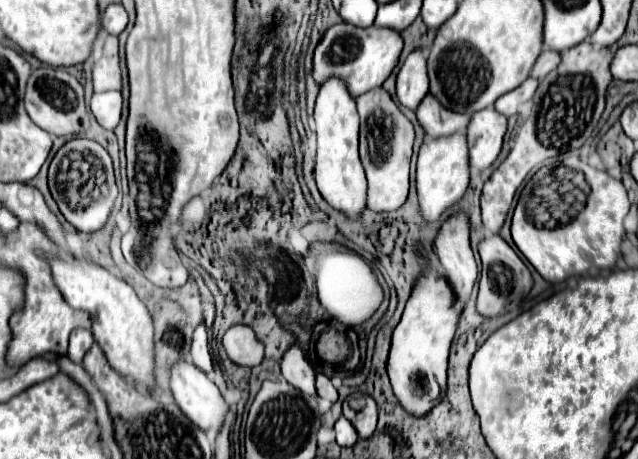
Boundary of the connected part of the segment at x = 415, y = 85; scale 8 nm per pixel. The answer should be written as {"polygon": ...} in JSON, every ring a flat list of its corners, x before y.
{"polygon":[[414,50,402,64,396,78,396,96,398,102,416,110,424,96,428,94,428,76,426,76,426,56,420,50]]}

